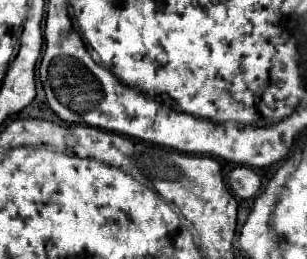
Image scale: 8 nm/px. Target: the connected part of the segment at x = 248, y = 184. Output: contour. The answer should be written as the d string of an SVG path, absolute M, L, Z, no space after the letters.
M237 166L235 170L229 172L229 188L239 198L247 200L247 198L257 196L257 192L261 188L261 178L249 166Z

